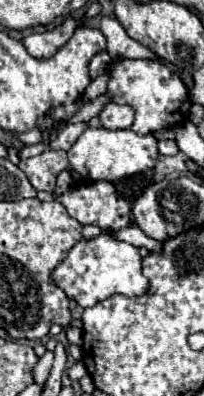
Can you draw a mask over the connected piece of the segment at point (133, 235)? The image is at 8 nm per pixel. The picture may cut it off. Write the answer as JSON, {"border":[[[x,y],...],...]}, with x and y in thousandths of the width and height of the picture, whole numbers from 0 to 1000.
{"border":[[[667,566],[618,571],[618,576],[588,576],[588,581],[569,581],[569,586],[539,586],[539,596],[559,596],[569,606],[598,606],[598,611],[657,616],[657,621],[676,621],[676,626],[706,621],[706,626],[725,626],[735,636],[765,636],[765,631],[794,626],[794,611],[725,601],[725,596],[667,571]]]}

